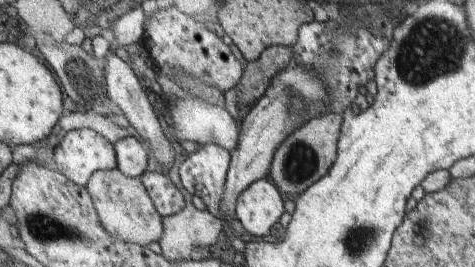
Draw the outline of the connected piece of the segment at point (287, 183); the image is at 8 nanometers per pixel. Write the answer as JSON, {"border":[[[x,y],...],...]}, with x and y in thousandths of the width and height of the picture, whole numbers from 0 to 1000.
{"border":[[[705,412],[665,438],[619,491],[585,558],[571,629],[571,667],[598,734],[632,734],[682,667],[707,607],[724,427]]]}

